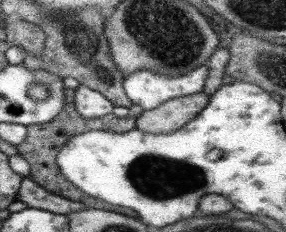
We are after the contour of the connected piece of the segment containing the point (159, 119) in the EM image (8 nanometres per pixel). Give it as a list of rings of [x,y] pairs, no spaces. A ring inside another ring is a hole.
[[[197,92],[188,96],[176,97],[159,104],[153,110],[146,110],[135,119],[135,128],[145,133],[170,133],[190,122],[206,107],[210,95],[205,92]]]

